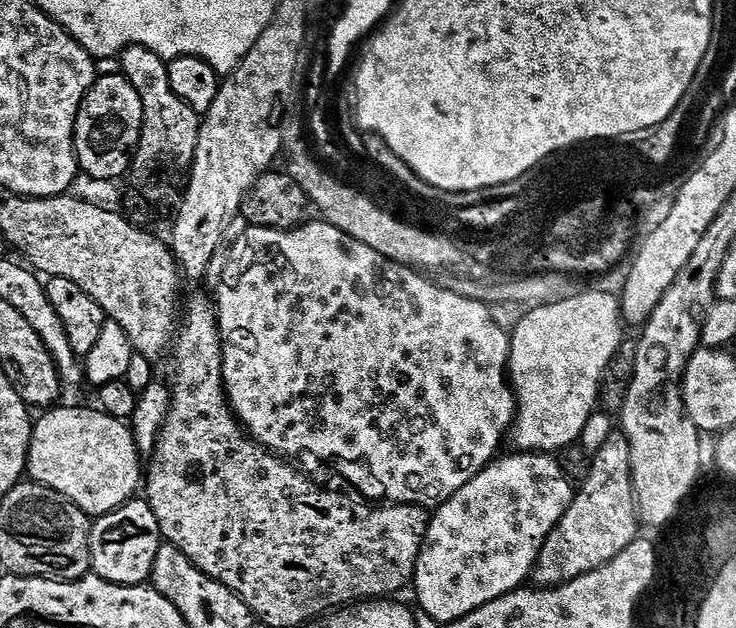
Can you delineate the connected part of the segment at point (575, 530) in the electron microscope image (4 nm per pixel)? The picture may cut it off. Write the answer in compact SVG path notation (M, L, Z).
M622 434L608 436L604 445L591 457L588 475L582 480L578 491L572 497L572 505L562 514L558 526L546 538L532 567L531 579L541 588L556 588L559 584L570 582L590 570L598 570L606 562L618 558L626 546L638 539L636 532L642 528L642 521L636 510L636 495L632 485L632 463L630 462L630 442Z

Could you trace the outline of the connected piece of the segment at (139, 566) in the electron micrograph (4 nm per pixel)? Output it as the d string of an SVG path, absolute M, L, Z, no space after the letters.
M133 498L121 508L115 508L113 512L107 512L105 516L95 517L92 525L92 572L100 576L106 582L115 584L144 584L151 577L154 570L154 558L158 558L158 550L162 543L158 518L154 518L154 510L147 499Z

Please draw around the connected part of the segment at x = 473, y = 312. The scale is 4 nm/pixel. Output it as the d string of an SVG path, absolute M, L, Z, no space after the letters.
M316 218L313 224L305 222L291 230L249 227L247 231L244 249L236 260L240 269L233 274L232 280L224 280L217 286L214 307L216 316L220 319L220 333L224 343L222 370L218 376L236 419L257 444L264 445L276 454L284 454L288 443L296 444L300 452L313 452L324 460L337 460L338 463L345 464L352 480L369 476L373 481L365 482L365 497L372 498L377 488L385 496L385 501L393 504L418 504L429 510L454 498L454 494L458 494L458 490L462 490L466 482L470 482L483 468L497 459L501 451L500 443L503 442L508 427L513 427L518 405L516 393L508 378L510 336L506 328L504 332L503 326L492 317L493 309L483 299L475 300L460 292L451 292L450 289L427 280L432 278L415 268L386 259L382 254L370 250L370 246L338 230L338 226L330 226L322 218Z

